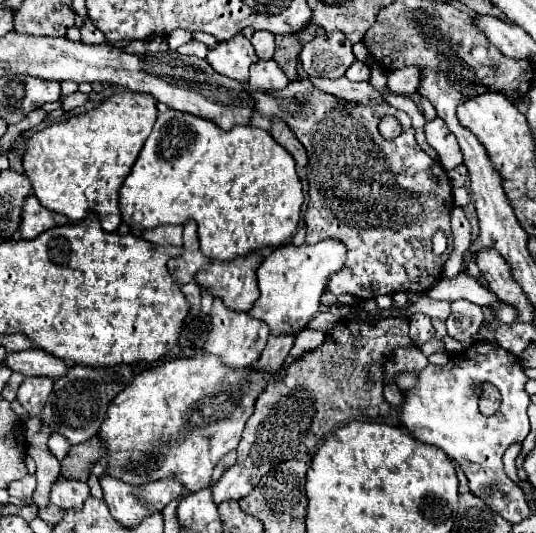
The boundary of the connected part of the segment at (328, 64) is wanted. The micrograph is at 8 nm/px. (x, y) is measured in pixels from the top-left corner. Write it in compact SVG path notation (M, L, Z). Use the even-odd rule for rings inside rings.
M324 33L314 37L300 51L300 63L310 77L338 79L354 61L352 43L342 33Z

